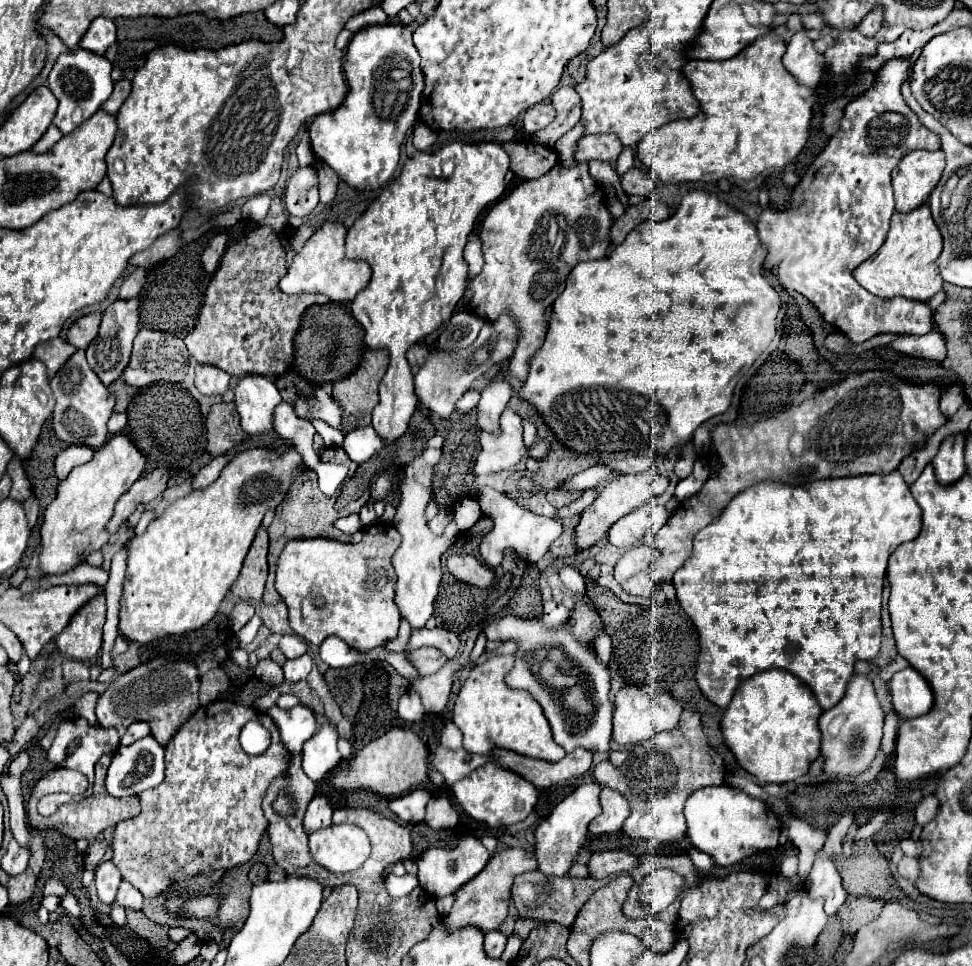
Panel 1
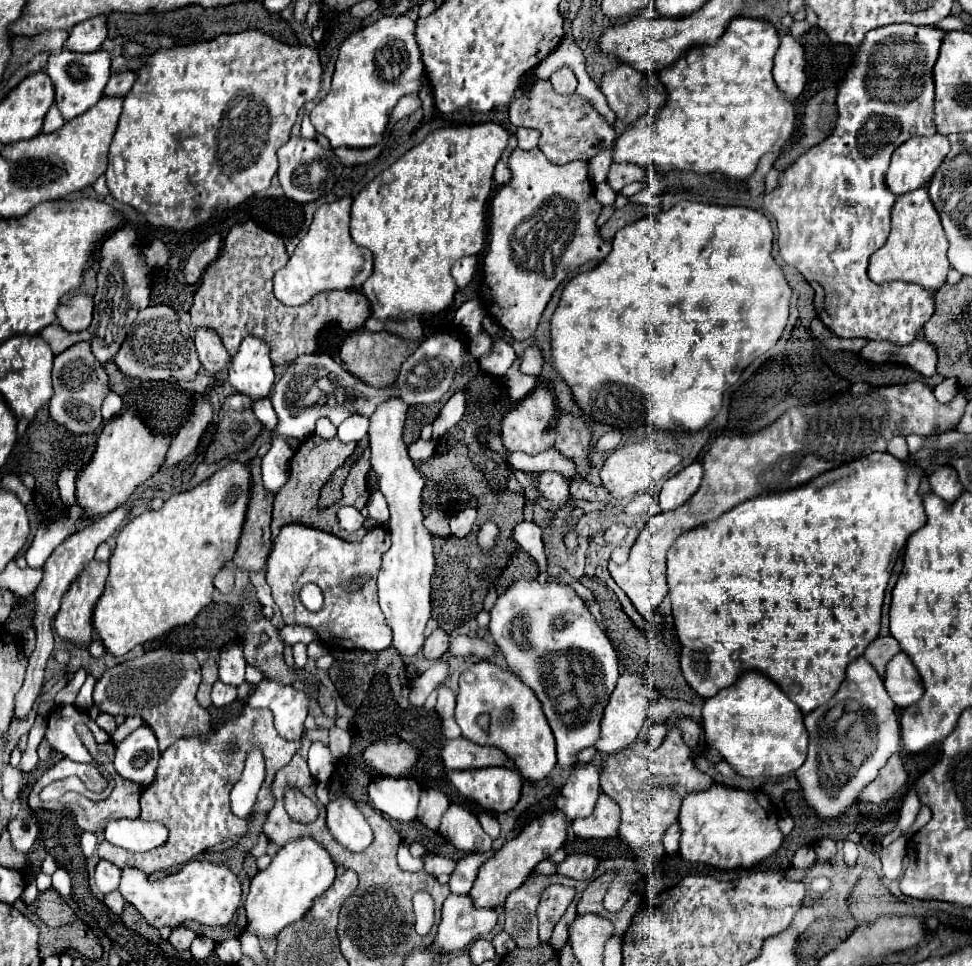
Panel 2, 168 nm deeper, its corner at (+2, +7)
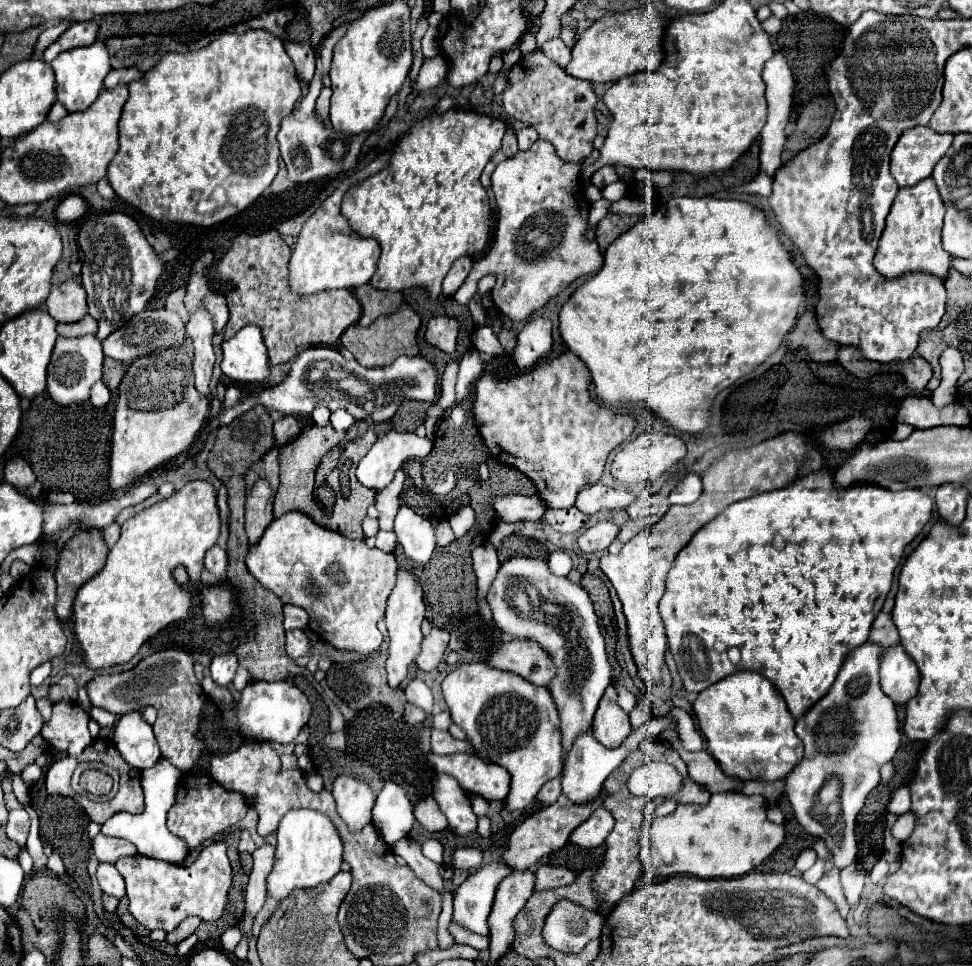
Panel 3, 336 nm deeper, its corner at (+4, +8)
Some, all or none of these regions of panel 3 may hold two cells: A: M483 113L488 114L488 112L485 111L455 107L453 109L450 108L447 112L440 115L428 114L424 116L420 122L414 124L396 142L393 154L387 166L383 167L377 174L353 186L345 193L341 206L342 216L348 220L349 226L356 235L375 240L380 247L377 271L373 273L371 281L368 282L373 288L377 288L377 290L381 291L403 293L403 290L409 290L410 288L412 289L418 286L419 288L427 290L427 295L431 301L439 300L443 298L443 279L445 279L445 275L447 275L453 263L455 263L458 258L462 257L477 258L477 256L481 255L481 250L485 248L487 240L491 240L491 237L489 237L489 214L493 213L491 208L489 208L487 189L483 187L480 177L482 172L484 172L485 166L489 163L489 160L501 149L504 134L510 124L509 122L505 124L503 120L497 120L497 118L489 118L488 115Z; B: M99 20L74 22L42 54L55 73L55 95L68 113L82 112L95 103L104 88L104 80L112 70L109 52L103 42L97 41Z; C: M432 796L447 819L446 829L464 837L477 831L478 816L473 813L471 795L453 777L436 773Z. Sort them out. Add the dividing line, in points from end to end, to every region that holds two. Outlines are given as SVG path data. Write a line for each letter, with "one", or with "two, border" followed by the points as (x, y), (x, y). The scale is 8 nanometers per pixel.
A: one
B: two, border (96, 41), (89, 45), (77, 46), (61, 51), (49, 62)
C: one

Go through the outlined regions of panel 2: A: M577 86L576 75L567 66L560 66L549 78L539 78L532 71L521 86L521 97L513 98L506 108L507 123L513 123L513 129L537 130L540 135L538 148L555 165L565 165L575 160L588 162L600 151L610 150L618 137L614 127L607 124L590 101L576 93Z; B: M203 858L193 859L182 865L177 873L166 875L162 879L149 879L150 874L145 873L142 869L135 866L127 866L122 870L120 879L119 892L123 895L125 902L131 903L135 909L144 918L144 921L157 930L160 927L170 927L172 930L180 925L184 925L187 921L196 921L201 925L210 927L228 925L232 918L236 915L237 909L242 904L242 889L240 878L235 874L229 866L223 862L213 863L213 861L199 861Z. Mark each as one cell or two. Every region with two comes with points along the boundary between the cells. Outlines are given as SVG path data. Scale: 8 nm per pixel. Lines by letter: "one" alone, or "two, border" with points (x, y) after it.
A: two, border (548, 78), (556, 92), (568, 95), (573, 92), (575, 93)
B: one

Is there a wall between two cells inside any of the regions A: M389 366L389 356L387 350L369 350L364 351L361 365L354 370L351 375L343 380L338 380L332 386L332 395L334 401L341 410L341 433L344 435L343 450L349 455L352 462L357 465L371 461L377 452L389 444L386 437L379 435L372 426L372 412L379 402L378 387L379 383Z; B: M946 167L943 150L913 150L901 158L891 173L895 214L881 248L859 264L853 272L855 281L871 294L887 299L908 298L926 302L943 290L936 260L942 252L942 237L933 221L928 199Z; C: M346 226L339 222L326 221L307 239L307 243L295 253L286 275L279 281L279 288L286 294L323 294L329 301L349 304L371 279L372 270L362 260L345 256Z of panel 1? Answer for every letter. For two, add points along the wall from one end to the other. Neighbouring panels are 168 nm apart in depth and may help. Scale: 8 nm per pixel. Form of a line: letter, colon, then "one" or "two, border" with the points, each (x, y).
A: two, border (371, 425), (354, 428), (344, 435)
B: two, border (927, 203), (925, 202), (907, 213), (896, 211)
C: one

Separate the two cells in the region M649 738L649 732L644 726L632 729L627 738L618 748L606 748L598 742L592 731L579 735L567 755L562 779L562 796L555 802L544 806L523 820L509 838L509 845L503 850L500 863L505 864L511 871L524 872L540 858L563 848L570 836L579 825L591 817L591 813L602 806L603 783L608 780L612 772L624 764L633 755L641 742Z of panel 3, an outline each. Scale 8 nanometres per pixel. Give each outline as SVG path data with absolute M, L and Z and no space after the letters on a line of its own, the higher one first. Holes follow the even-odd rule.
M644 726L638 729L632 729L627 738L618 748L606 748L598 742L592 734L592 731L584 732L579 735L567 755L564 765L562 779L562 795L573 804L594 803L597 797L602 796L603 783L608 780L612 772L624 764L630 755L633 755L641 742L649 738L649 732Z
M559 796L555 802L544 806L543 809L535 812L523 820L515 830L512 831L509 838L509 845L503 850L500 857L500 863L505 864L511 871L524 872L540 858L551 855L551 853L563 848L566 842L570 841L570 836L579 825L591 817L591 813L602 806L602 796L597 797L594 803L573 804L566 796Z

